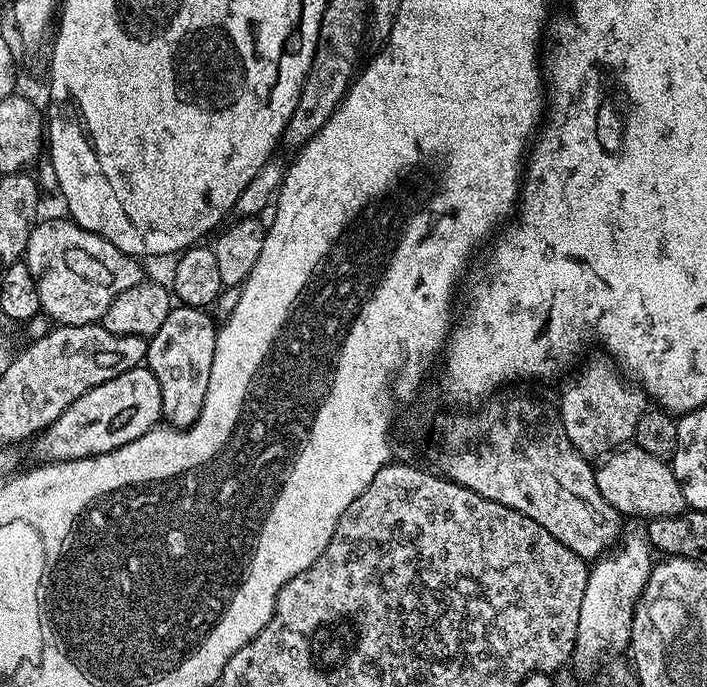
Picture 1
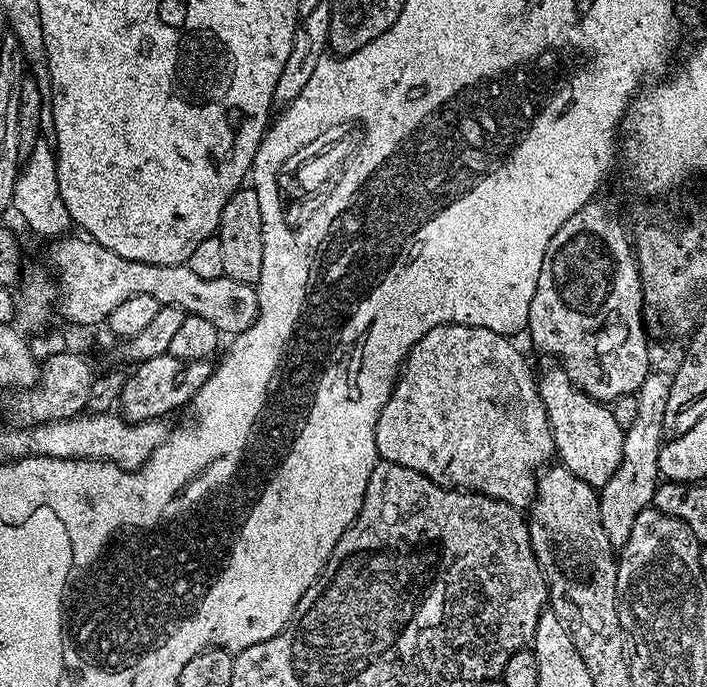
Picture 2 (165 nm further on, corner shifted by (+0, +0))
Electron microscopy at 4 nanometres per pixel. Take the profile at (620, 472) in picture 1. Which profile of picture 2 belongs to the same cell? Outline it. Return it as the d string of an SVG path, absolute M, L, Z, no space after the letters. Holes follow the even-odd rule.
M562 370L548 372L538 380L540 396L548 411L548 421L558 451L558 460L578 479L586 481L597 490L619 470L624 458L624 433L615 421L615 414L605 403L591 400L584 392L574 388Z

